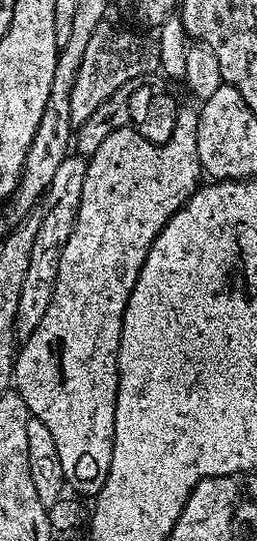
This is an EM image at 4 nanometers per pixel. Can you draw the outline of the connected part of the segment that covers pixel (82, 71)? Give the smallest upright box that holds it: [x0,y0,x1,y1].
[70,21,160,125]

